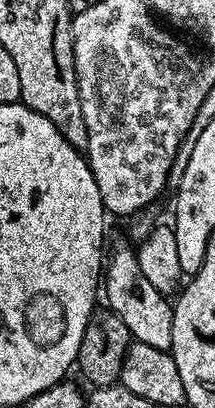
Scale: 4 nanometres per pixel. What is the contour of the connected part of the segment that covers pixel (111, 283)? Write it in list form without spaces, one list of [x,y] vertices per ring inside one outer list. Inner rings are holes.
[[[120,238],[115,242],[111,252],[109,249],[106,262],[102,292],[104,300],[106,296],[107,307],[124,322],[137,343],[169,351],[172,344],[173,303],[144,277],[140,270],[137,251]]]

